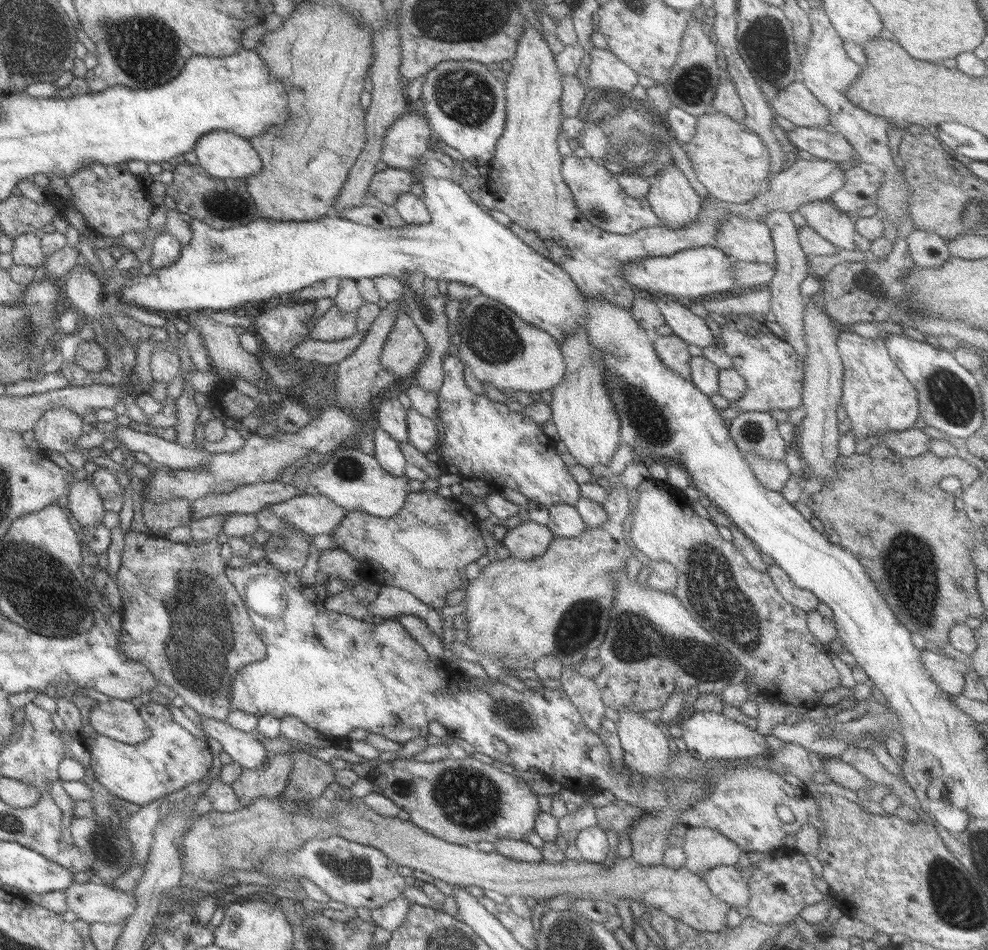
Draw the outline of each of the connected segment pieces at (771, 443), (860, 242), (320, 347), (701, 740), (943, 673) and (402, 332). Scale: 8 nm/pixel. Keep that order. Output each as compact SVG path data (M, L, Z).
M742 411L728 422L736 446L744 453L753 451L764 460L784 460L788 443L778 432L776 420L767 412Z
M828 201L806 202L797 212L807 221L809 228L839 250L865 253L871 248L871 242L856 232L855 223L847 214Z
M356 331L350 338L336 342L321 342L306 338L292 350L291 356L296 357L299 363L336 366L354 353L362 343L363 336L363 332Z
M695 712L688 720L679 719L688 753L700 761L752 759L770 752L765 736L728 719L721 712Z
M924 650L920 660L927 674L942 692L950 696L961 695L965 686L965 674L971 667L958 659L942 654L941 651Z
M402 309L396 315L380 355L382 368L395 374L396 378L407 377L420 366L426 354L427 344L423 334L405 309Z

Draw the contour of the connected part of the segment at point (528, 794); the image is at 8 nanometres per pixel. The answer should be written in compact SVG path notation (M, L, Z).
M384 757L382 764L366 777L373 784L374 792L387 796L408 814L408 821L422 831L449 844L473 846L478 842L494 843L496 840L525 840L526 834L534 830L535 818L542 811L538 805L541 799L535 793L533 784L527 784L517 778L495 768L483 764L474 758L452 760L447 758L439 762L417 762L395 757Z

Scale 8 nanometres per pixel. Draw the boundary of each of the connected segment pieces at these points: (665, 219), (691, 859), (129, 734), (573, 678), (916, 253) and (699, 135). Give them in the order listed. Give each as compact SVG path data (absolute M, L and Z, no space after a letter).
M674 160L666 165L661 173L650 178L649 185L649 193L646 197L650 209L660 218L660 226L676 230L676 228L688 228L696 224L696 220L700 218L700 203L703 202L703 198L694 191L684 173L674 165Z
M687 827L683 850L685 853L683 866L700 877L705 870L713 866L736 864L743 852L732 840L708 827Z
M118 699L107 704L97 702L90 711L89 722L98 734L124 745L138 745L150 736L148 726L141 722L133 705L125 705Z
M564 666L560 680L565 696L577 708L582 723L598 735L602 719L606 718L606 706L601 700L600 690L596 687L594 679L581 676L576 671L576 666Z
M914 228L906 238L906 245L917 267L940 268L951 258L947 242L936 233Z
M710 111L697 117L695 135L692 140L681 145L681 148L690 158L694 174L708 190L708 196L721 200L726 204L746 204L763 192L763 186L771 167L770 151L765 147L764 141L752 131L749 131L740 121L735 121L730 115L723 112Z

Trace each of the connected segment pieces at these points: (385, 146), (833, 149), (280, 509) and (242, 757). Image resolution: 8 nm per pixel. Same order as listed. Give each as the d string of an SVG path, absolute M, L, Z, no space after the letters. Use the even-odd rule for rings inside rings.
M413 107L388 128L382 141L381 160L388 168L414 170L431 154L428 144L434 133L427 118Z
M797 126L792 131L786 131L786 134L798 150L806 150L816 159L849 166L856 155L852 145L840 133L830 133L825 128Z
M311 492L304 496L296 495L267 508L280 520L290 522L295 528L313 537L317 534L331 535L348 514L347 510L326 497Z
M202 719L200 726L207 738L212 737L222 745L222 750L244 770L254 770L268 763L266 748L256 736L232 728L226 722Z

